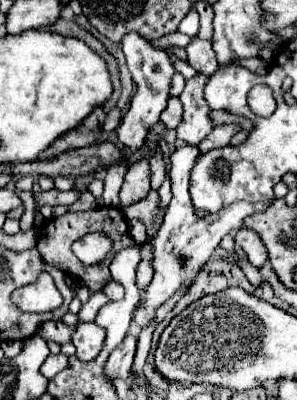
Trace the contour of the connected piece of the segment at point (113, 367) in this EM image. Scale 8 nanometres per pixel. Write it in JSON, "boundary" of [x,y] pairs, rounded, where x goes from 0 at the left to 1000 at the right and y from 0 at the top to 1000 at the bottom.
{"boundary":[[[428,835],[414,860],[394,865],[367,895],[360,895],[360,915],[354,915],[354,945],[367,955],[380,955],[387,945],[407,950],[434,950],[441,940],[441,910],[448,910],[448,890],[455,890],[455,860],[461,860],[461,840],[455,835]]]}

